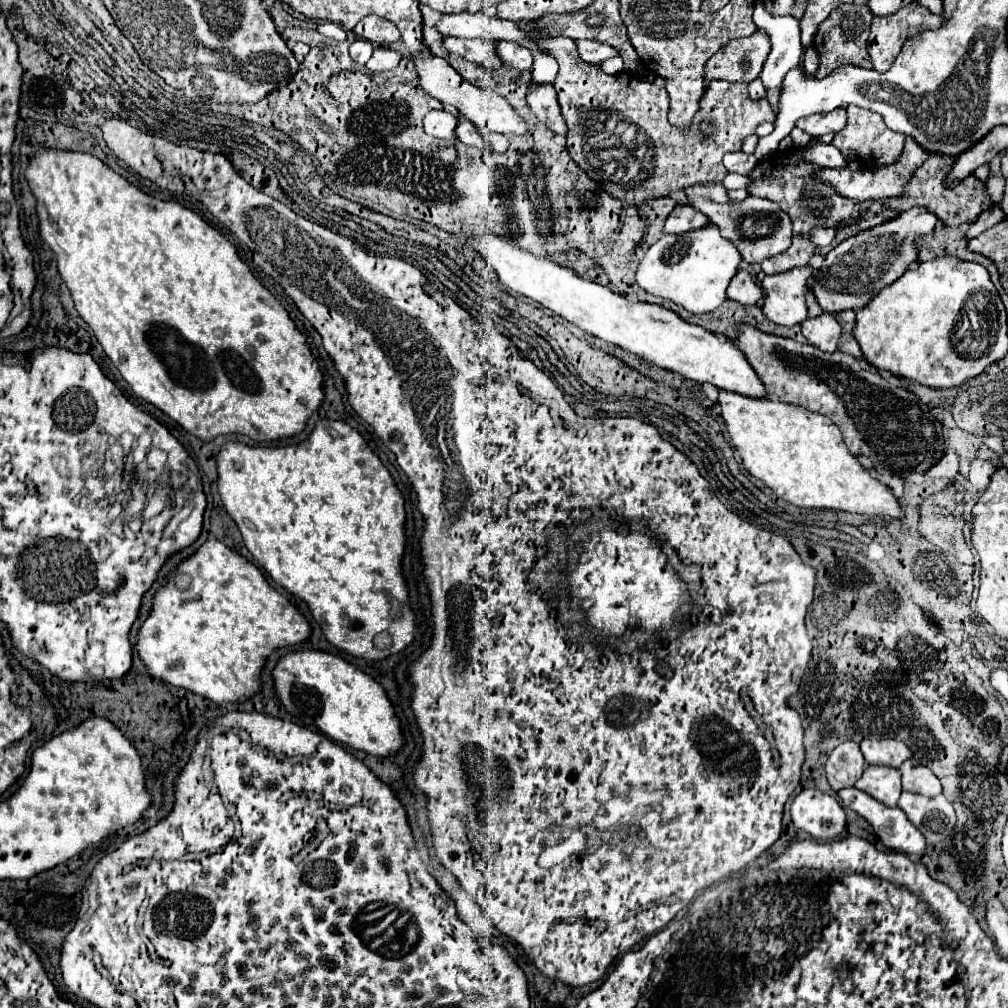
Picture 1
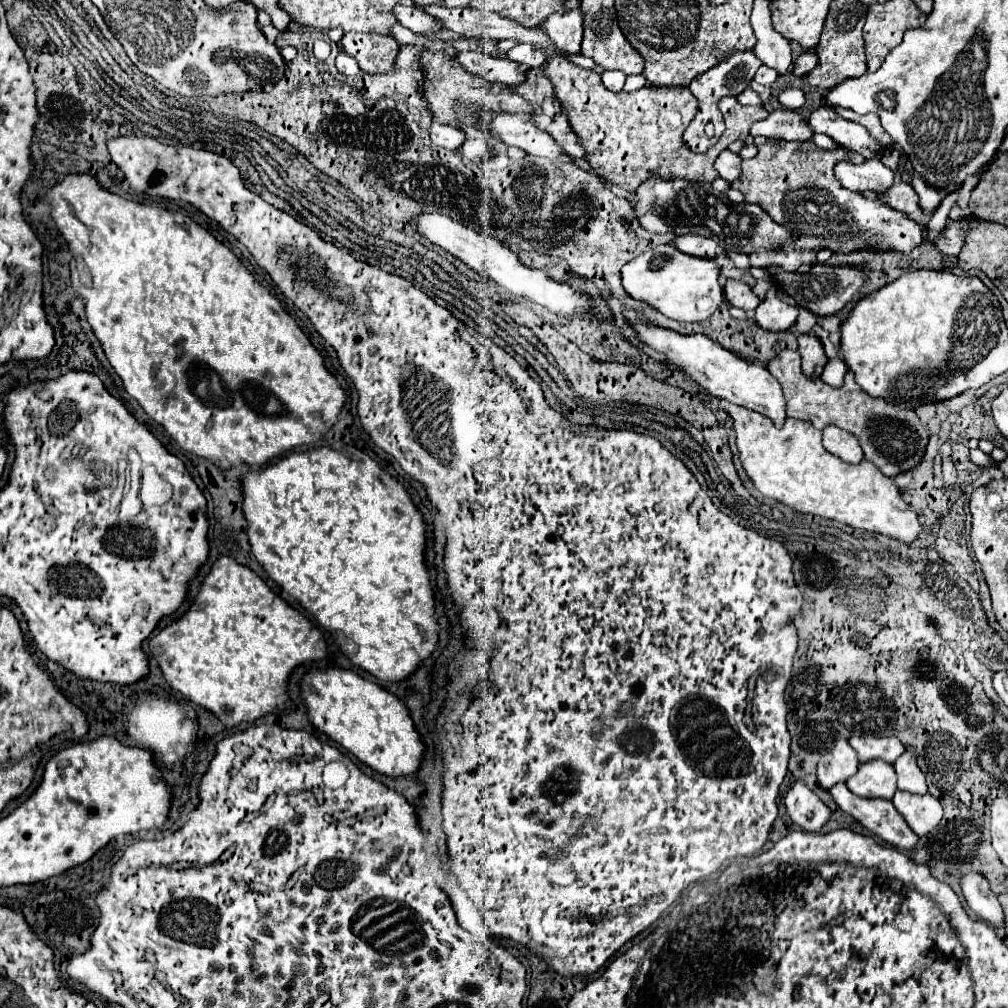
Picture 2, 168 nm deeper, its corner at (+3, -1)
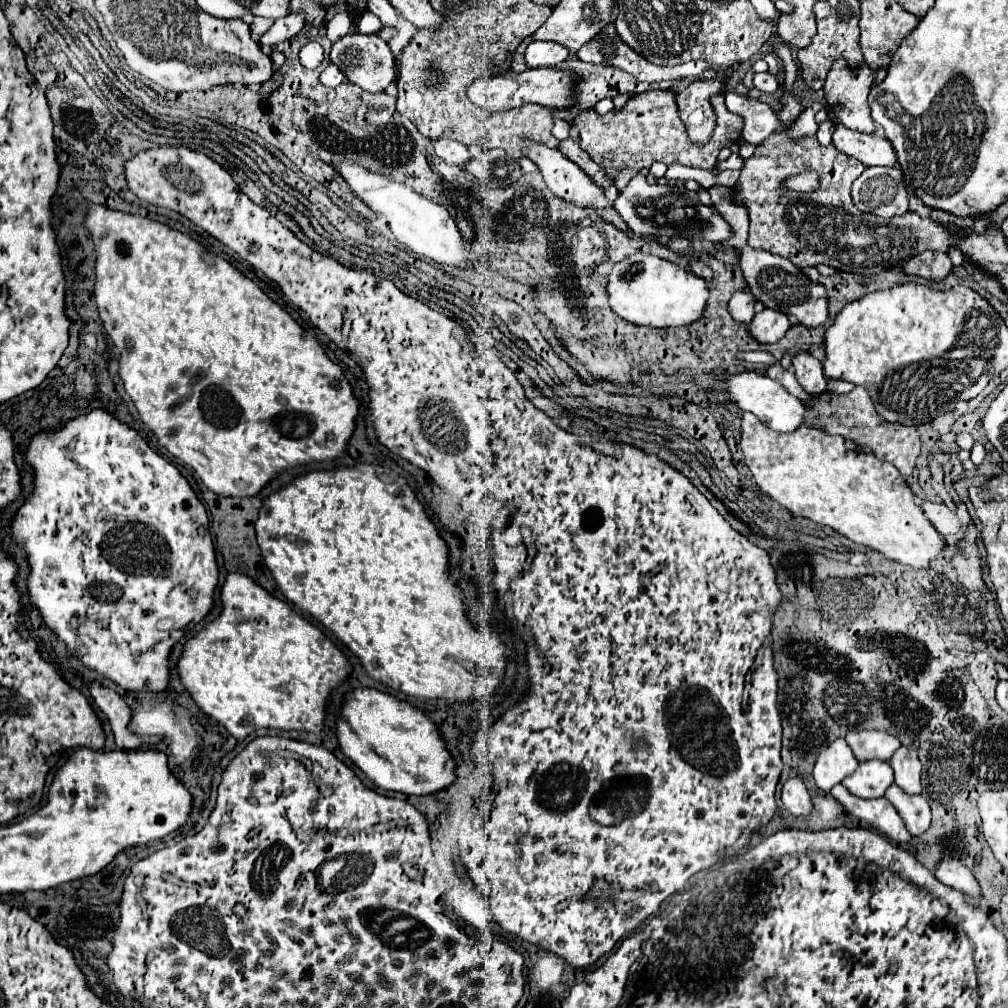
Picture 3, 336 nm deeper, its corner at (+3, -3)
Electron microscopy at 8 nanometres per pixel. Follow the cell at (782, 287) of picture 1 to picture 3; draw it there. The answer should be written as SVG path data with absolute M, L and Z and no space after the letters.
M765 308L751 320L749 332L759 344L773 344L785 336L789 326L791 322L785 314L779 314L779 310Z

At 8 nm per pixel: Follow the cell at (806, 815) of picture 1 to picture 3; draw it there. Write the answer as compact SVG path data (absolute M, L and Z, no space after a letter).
M797 776L789 778L785 784L783 784L783 790L781 790L781 800L783 800L783 806L795 814L795 816L807 816L813 808L811 804L811 798L809 798L809 792L805 788L805 782Z

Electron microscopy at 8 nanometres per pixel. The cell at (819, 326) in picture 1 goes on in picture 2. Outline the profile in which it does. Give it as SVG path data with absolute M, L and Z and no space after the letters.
M801 334L797 340L799 340L799 354L803 358L803 370L807 372L807 376L817 376L827 364L823 342L815 334Z

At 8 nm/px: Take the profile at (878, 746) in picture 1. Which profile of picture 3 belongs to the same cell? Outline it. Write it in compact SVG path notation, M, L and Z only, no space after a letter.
M851 730L845 736L845 740L859 762L871 760L871 758L889 760L893 752L901 746L895 736L879 730Z

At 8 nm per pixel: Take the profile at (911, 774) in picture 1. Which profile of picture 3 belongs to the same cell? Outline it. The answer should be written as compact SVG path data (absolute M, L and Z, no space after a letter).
M901 746L889 760L895 772L895 784L901 786L907 794L921 794L921 762L917 752Z

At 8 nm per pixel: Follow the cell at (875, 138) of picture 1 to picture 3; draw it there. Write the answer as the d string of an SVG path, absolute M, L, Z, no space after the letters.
M843 58L833 62L833 66L827 74L825 86L823 86L825 100L847 128L853 128L859 132L873 132L875 130L875 122L873 122L873 118L869 114L869 106L867 106L867 96L873 86L873 78L875 78L875 72L869 70L869 66L865 66L865 62L863 64L849 64Z

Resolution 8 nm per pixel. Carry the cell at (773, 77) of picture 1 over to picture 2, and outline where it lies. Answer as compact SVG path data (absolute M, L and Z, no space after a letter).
M763 64L763 66L757 70L757 74L755 74L753 80L759 82L759 84L763 84L763 86L771 86L771 84L777 80L777 72L775 72L773 68L769 68L769 66Z

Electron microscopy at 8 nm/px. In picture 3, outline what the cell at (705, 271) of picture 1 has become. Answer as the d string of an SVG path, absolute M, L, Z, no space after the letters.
M633 254L613 266L607 282L607 294L611 310L615 310L621 320L633 326L675 328L701 318L709 290L703 278L685 272L673 262L661 260L653 254Z

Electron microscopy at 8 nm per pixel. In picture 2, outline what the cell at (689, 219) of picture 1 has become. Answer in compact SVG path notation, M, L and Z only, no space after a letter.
M699 234L677 236L673 240L673 244L681 252L687 252L687 254L693 254L693 256L715 256L717 254L717 244L711 238L705 238L705 236L699 236Z

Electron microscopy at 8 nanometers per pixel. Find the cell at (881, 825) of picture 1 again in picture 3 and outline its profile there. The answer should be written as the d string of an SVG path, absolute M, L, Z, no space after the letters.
M837 784L831 790L831 794L835 796L835 800L839 800L847 808L849 814L853 814L859 820L865 820L867 824L871 824L875 830L889 836L891 840L905 844L911 838L903 818L899 816L899 812L895 810L895 806L891 806L887 798L861 800L859 796L853 796L843 784Z

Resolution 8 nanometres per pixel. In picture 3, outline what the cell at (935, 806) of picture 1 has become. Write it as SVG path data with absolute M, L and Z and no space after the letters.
M891 784L885 792L885 798L897 808L901 818L905 820L907 830L913 836L923 834L931 824L931 808L923 796L905 794L897 784Z

